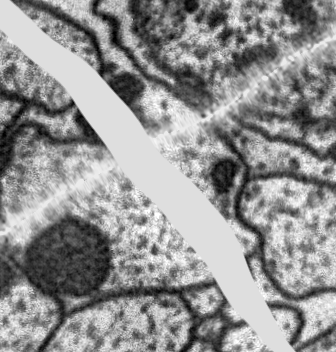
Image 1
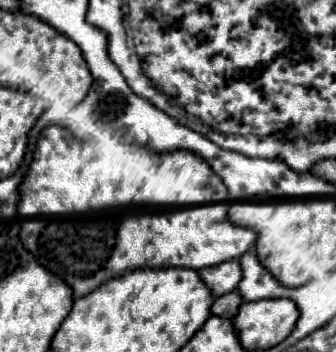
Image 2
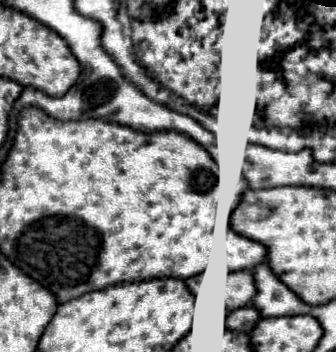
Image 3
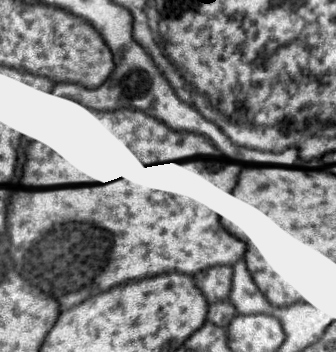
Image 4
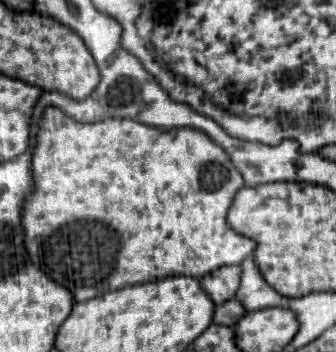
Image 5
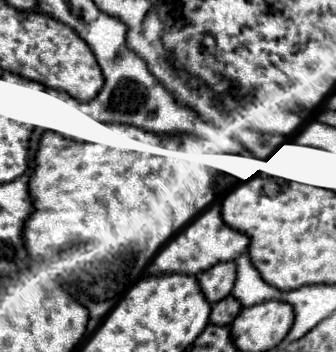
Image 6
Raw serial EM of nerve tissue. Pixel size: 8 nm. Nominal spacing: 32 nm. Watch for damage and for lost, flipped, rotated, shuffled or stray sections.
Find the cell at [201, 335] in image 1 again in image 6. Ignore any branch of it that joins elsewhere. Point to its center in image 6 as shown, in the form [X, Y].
[225, 312]

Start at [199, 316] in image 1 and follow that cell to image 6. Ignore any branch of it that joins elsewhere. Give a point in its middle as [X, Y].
[217, 283]

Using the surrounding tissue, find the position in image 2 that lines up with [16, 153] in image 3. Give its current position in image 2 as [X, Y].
[39, 174]

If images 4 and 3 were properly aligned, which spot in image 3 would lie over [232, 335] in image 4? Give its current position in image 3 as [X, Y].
[259, 338]

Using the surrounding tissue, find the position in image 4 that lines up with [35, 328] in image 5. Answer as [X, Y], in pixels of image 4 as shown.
[20, 340]

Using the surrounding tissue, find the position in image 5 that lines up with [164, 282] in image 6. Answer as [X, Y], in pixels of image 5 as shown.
[170, 282]

